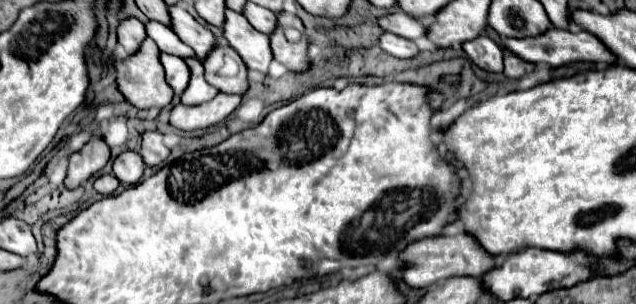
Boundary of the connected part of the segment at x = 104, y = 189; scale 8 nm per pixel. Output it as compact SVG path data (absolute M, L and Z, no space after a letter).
M101 175L95 183L93 183L95 191L101 195L113 195L115 189L119 187L119 181L115 179L115 175Z

